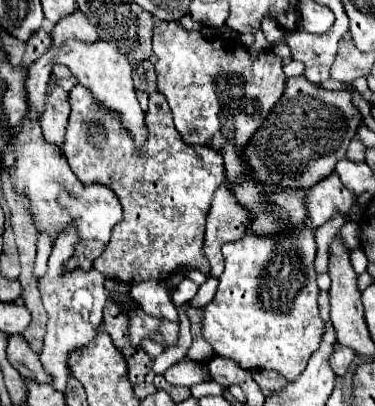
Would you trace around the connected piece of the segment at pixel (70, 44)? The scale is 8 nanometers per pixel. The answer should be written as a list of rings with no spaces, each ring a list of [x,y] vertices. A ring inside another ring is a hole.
[[[78,39],[64,41],[60,47],[50,47],[40,59],[36,59],[30,65],[30,77],[26,81],[30,103],[30,117],[40,117],[44,112],[47,84],[55,63],[64,63],[66,67],[70,67],[70,71],[78,77],[78,83],[88,87],[102,107],[114,109],[114,111],[118,111],[122,115],[122,123],[130,131],[130,135],[136,139],[136,145],[140,147],[144,143],[144,139],[146,139],[144,111],[140,109],[136,93],[134,93],[132,65],[130,65],[130,61],[128,61],[128,57],[124,53],[120,53],[110,41],[102,41],[102,39],[98,39],[94,43],[86,43],[86,41],[78,41]]]

